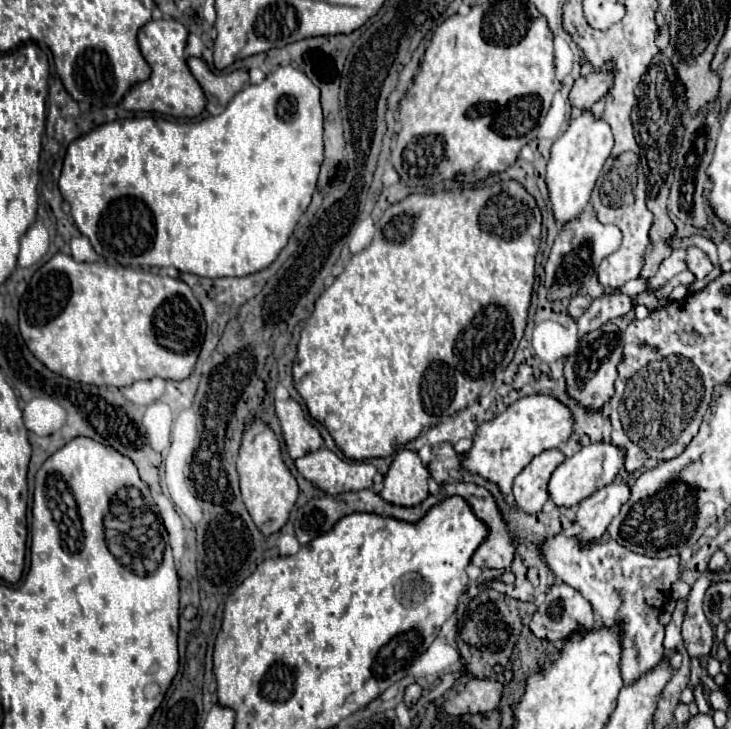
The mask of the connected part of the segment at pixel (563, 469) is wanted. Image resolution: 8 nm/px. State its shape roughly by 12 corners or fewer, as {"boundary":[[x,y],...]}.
{"boundary":[[598,441],[560,463],[548,483],[558,507],[610,485],[626,449]]}

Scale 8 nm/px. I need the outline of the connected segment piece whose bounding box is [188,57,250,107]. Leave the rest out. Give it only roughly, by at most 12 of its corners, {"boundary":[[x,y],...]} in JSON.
{"boundary":[[188,59],[206,99],[226,107],[250,83],[248,71],[214,75],[202,59]]}

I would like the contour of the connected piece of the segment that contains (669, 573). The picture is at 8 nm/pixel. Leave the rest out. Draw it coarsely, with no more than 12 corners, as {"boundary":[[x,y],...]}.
{"boundary":[[556,535],[544,561],[620,627],[634,683],[662,659],[678,557]]}

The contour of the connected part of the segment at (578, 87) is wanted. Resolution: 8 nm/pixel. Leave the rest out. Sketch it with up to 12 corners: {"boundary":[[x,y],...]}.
{"boundary":[[614,61],[576,79],[572,107],[592,107],[616,77]]}

